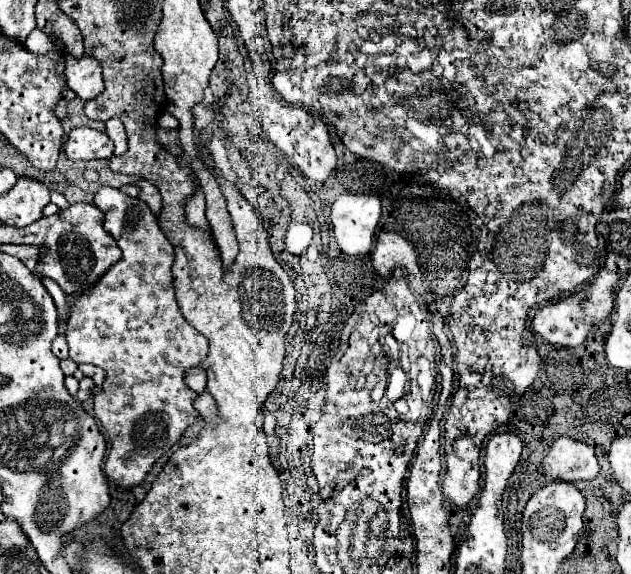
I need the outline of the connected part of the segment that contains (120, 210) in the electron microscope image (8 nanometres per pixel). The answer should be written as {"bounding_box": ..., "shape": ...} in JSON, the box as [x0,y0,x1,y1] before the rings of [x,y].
{"bounding_box":[65,186,209,488],"shape":[[[109,186],[99,188],[95,194],[95,206],[105,214],[103,228],[115,238],[123,256],[121,262],[115,264],[95,288],[91,288],[91,292],[83,292],[75,298],[65,338],[69,344],[69,356],[75,362],[89,362],[103,368],[107,374],[101,392],[95,396],[95,418],[101,422],[111,444],[105,472],[119,486],[133,488],[143,482],[157,458],[161,458],[181,438],[187,426],[195,422],[197,410],[193,408],[193,398],[197,394],[185,386],[183,374],[187,368],[201,364],[207,356],[209,344],[179,310],[171,276],[173,244],[161,232],[151,208],[143,200],[131,198]]]}

